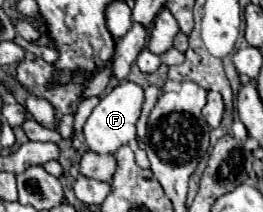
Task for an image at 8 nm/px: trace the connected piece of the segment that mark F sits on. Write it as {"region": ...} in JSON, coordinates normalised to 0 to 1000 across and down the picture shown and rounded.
{"region":[[[456,382],[418,439],[380,458],[380,486],[357,505],[350,542],[319,580],[319,665],[327,693],[373,731],[433,731],[464,684],[487,684],[517,656],[517,571],[548,486],[548,420],[494,382]]]}

